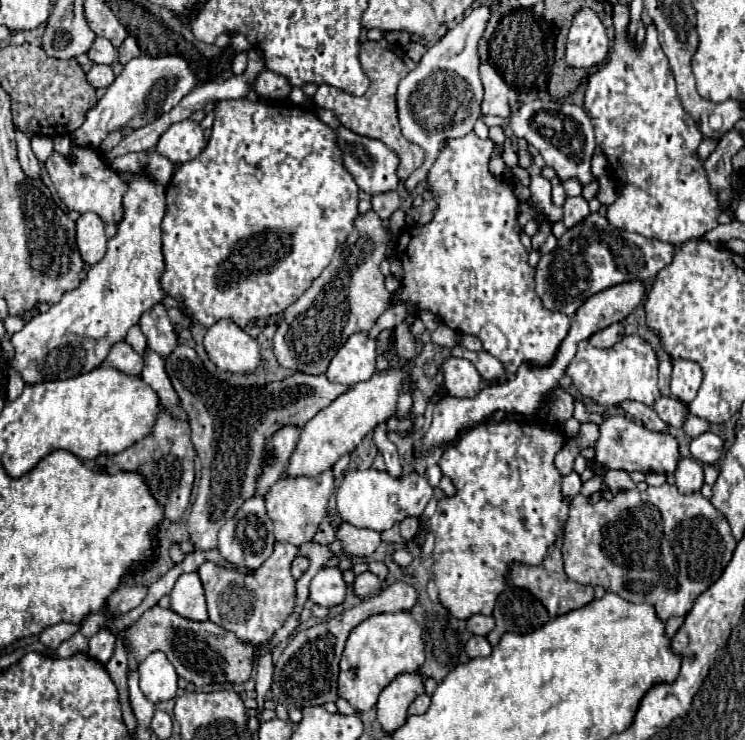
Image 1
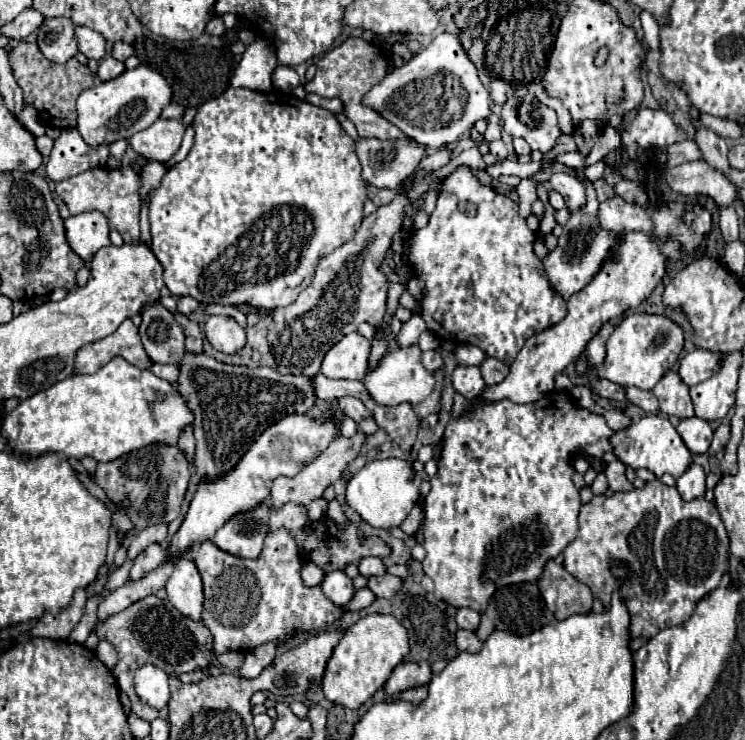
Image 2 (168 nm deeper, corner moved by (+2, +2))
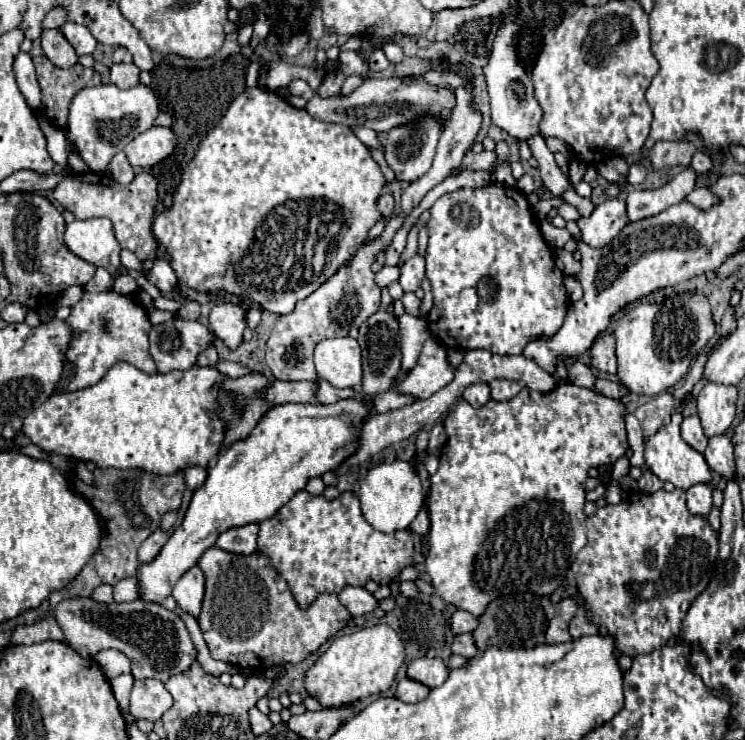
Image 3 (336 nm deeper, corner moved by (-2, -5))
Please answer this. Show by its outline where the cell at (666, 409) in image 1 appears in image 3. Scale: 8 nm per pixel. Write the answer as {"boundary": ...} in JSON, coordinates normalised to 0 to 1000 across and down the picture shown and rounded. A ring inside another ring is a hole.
{"boundary":[[[801,508],[801,514],[799,514],[799,530],[804,530],[804,532],[809,532],[809,535],[817,535],[817,538],[836,538],[839,535],[839,530],[842,530],[842,524],[839,522],[834,522],[831,524],[831,519],[828,516],[823,516],[823,514],[817,514],[817,511],[809,511],[809,508]]]}

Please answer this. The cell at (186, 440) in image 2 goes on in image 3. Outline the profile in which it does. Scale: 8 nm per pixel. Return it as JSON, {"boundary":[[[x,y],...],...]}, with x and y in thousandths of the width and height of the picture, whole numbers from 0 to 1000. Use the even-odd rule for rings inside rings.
{"boundary":[[[256,630],[248,635],[248,651],[251,651],[251,659],[254,662],[264,662],[272,657],[278,646],[278,635],[275,632],[267,632],[267,630]]]}

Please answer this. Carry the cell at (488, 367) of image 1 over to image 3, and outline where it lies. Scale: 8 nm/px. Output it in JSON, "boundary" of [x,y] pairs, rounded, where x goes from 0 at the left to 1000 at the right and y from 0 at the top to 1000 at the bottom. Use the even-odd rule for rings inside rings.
{"boundary":[[[662,514],[656,522],[659,522],[659,538],[667,543],[681,543],[699,530],[699,522],[689,514]]]}

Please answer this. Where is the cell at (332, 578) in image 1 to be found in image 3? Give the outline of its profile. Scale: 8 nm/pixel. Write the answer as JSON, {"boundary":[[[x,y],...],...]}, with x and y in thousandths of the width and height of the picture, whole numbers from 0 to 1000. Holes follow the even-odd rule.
{"boundary":[[[466,792],[460,795],[460,800],[455,803],[455,814],[471,827],[471,832],[487,832],[495,830],[506,822],[506,811],[498,800],[493,800],[490,795],[477,795],[477,792]]]}

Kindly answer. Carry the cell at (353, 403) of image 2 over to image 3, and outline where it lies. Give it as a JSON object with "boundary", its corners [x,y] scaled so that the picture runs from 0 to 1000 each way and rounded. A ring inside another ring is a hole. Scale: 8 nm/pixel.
{"boundary":[[[431,508],[426,511],[426,519],[428,519],[428,530],[426,530],[426,543],[428,546],[447,546],[447,543],[455,543],[455,541],[463,541],[463,538],[477,538],[479,530],[474,524],[450,524],[444,522],[439,514],[434,514]]]}

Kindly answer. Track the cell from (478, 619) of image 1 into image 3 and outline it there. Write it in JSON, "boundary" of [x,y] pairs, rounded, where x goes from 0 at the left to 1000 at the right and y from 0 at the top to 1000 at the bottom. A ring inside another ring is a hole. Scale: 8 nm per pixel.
{"boundary":[[[611,824],[611,830],[605,832],[605,854],[608,857],[635,854],[640,849],[640,843],[643,843],[643,838],[624,824]]]}

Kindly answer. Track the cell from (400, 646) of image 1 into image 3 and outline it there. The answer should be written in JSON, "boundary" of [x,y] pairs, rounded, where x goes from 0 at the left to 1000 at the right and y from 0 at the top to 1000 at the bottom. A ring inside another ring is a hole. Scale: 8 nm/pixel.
{"boundary":[[[519,846],[485,849],[474,857],[452,859],[444,873],[428,886],[428,892],[409,911],[409,932],[434,957],[455,957],[479,949],[482,943],[517,935],[544,895],[544,876],[533,854]]]}

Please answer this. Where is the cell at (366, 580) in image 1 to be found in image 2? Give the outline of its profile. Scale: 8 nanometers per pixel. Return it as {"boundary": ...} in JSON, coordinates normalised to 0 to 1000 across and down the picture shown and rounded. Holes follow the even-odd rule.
{"boundary":[[[506,777],[506,780],[495,780],[493,782],[493,793],[503,801],[503,807],[517,807],[522,809],[536,793],[538,793],[538,782],[530,777]]]}

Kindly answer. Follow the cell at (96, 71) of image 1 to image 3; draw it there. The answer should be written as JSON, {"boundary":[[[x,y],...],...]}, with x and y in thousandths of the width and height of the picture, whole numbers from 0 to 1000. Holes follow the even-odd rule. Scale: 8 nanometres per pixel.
{"boundary":[[[152,86],[149,89],[149,111],[160,119],[179,119],[187,114],[189,95],[181,86]]]}

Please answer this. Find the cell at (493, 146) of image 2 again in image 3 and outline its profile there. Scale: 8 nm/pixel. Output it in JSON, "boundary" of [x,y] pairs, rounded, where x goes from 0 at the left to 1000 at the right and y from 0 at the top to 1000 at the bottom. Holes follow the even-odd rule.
{"boundary":[[[683,222],[667,224],[667,230],[659,235],[659,243],[662,243],[667,251],[675,251],[675,254],[691,254],[691,249],[694,249],[694,243],[686,238]]]}

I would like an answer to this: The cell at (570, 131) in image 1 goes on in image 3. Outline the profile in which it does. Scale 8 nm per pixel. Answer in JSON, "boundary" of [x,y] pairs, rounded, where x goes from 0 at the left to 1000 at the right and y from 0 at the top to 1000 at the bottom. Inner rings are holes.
{"boundary":[[[672,30],[667,38],[667,49],[662,54],[662,70],[656,76],[656,86],[648,92],[659,141],[659,165],[678,176],[681,181],[707,189],[723,178],[723,165],[729,159],[729,149],[715,127],[713,103],[694,73],[694,43],[697,38],[686,30]]]}

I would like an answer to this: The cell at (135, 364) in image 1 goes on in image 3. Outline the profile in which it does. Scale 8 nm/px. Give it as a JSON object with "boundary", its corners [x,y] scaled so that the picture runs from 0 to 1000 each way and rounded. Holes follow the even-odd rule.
{"boundary":[[[154,392],[141,395],[114,395],[111,403],[95,414],[95,424],[87,430],[90,443],[95,443],[95,465],[90,468],[90,486],[101,495],[101,505],[93,514],[93,527],[111,527],[130,519],[154,489],[165,486],[181,497],[208,505],[208,489],[200,478],[200,446],[203,435],[195,414],[181,400],[160,400]]]}

